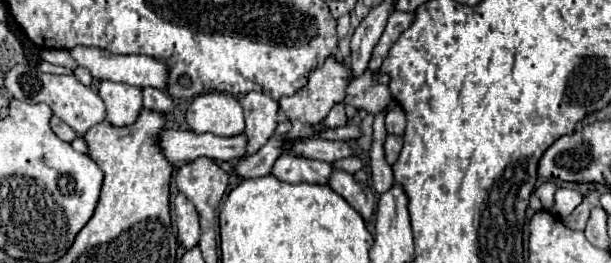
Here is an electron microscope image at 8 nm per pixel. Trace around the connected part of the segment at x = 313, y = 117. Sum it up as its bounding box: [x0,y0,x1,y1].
[278,56,350,126]

